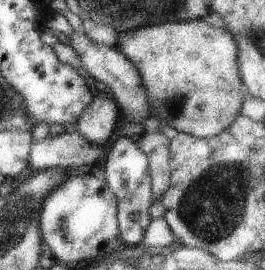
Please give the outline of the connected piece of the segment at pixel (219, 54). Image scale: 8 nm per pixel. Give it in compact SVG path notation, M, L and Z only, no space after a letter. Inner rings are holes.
M208 19L173 20L163 22L163 24L151 24L144 28L135 28L135 30L129 30L129 32L125 32L119 37L116 48L133 64L133 66L135 66L135 68L137 68L137 72L139 72L139 76L141 76L143 88L145 88L145 94L147 95L147 104L149 104L149 110L151 110L149 116L157 118L162 126L171 126L179 133L186 133L195 137L210 138L225 132L241 113L242 104L245 101L243 100L243 94L241 92L243 83L239 74L239 64L237 64L238 47L236 46L233 36L228 31L224 28L216 27L211 24Z

